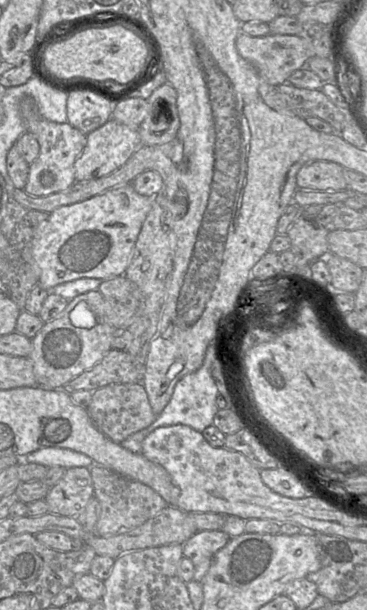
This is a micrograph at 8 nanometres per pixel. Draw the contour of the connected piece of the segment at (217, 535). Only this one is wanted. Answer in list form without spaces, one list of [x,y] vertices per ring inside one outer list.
[[[222,530],[197,531],[183,544],[183,556],[191,560],[195,568],[194,581],[202,582],[212,558],[230,539]]]

